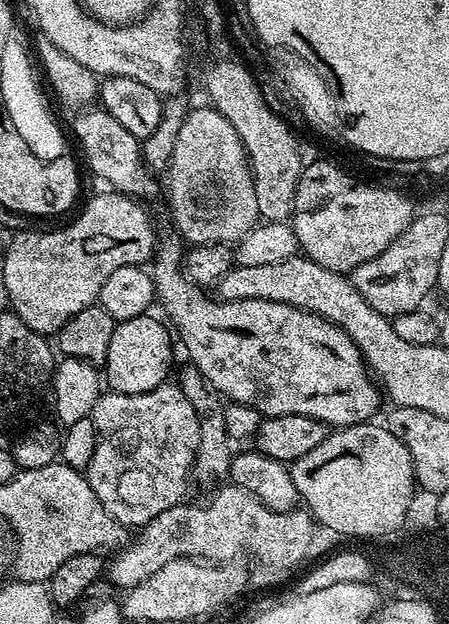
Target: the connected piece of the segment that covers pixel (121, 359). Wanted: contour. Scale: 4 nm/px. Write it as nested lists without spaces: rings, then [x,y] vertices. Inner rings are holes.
[[[145,316],[117,322],[114,336],[110,336],[110,352],[106,363],[106,382],[117,394],[141,394],[165,385],[172,366],[172,338],[163,321]],[[168,330],[169,334],[168,335]],[[108,370],[108,374],[107,374]]]

